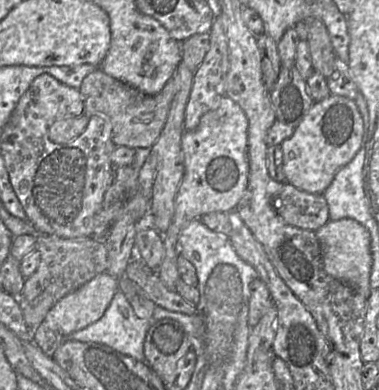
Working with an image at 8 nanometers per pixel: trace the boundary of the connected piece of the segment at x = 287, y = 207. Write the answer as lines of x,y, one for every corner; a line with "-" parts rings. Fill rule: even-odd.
284,182
282,189
273,197
273,208
288,225
316,231
329,221
328,205
322,194
312,194

